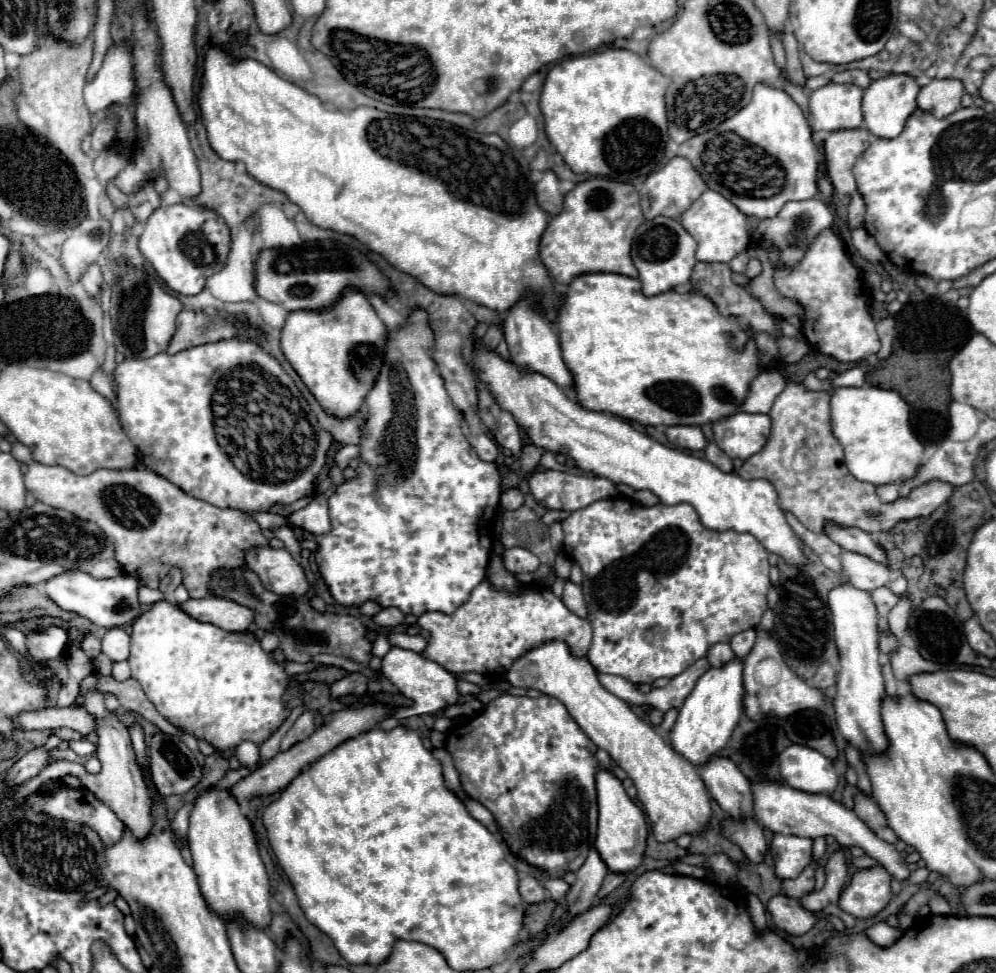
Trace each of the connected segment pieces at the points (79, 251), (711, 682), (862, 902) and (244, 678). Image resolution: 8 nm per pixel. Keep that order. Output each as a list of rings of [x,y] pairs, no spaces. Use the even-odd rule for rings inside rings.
[[[83,221],[73,229],[71,237],[63,243],[61,267],[71,283],[77,283],[79,277],[93,265],[99,253],[109,245],[111,227],[107,221]]]
[[[733,659],[729,665],[711,667],[705,675],[699,677],[695,689],[689,693],[685,703],[679,709],[677,721],[669,731],[671,747],[681,753],[693,765],[705,765],[713,755],[717,755],[729,741],[739,717],[743,715],[743,661]]]
[[[881,867],[859,869],[845,885],[839,907],[859,919],[871,919],[885,909],[891,897],[891,875]]]
[[[159,601],[137,617],[127,663],[131,677],[141,683],[163,717],[197,739],[209,741],[225,759],[233,757],[243,741],[265,743],[289,715],[283,703],[289,675],[283,663],[261,649],[255,631],[231,633],[193,621],[169,601]]]

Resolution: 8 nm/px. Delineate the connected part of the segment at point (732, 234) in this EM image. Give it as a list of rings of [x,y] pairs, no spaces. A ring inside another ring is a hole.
[[[707,189],[681,217],[679,217],[681,225],[685,225],[685,229],[689,229],[689,233],[693,235],[693,239],[697,241],[697,261],[705,261],[705,263],[729,263],[733,257],[737,257],[739,253],[743,253],[749,243],[749,229],[747,229],[747,217],[725,197],[721,197],[721,193],[713,193],[711,189]]]

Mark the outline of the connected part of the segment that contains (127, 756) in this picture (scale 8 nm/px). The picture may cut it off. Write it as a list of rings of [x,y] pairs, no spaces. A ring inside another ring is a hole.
[[[91,671],[81,683],[79,683],[79,693],[81,693],[81,703],[79,707],[83,707],[91,717],[95,717],[95,733],[99,737],[97,743],[97,757],[101,761],[101,771],[97,775],[91,775],[85,771],[83,765],[79,763],[69,763],[69,761],[59,761],[53,763],[49,767],[45,767],[45,771],[41,771],[37,777],[29,779],[27,783],[21,785],[19,789],[19,797],[25,797],[33,791],[39,791],[41,783],[45,783],[47,779],[63,779],[65,775],[75,775],[81,779],[83,787],[87,791],[91,791],[99,801],[103,801],[131,831],[137,839],[149,835],[153,831],[153,817],[151,817],[151,793],[149,787],[143,779],[143,773],[135,761],[135,753],[129,741],[129,731],[127,727],[117,719],[117,715],[113,715],[107,707],[105,707],[105,693],[97,689],[97,681],[99,681],[99,673]]]

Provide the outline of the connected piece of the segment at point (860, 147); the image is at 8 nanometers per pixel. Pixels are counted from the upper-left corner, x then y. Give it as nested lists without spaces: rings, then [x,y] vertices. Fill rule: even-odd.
[[[845,129],[833,131],[825,139],[825,163],[827,174],[833,186],[833,193],[849,203],[849,198],[857,191],[853,177],[855,159],[869,147],[873,135],[867,129]]]

